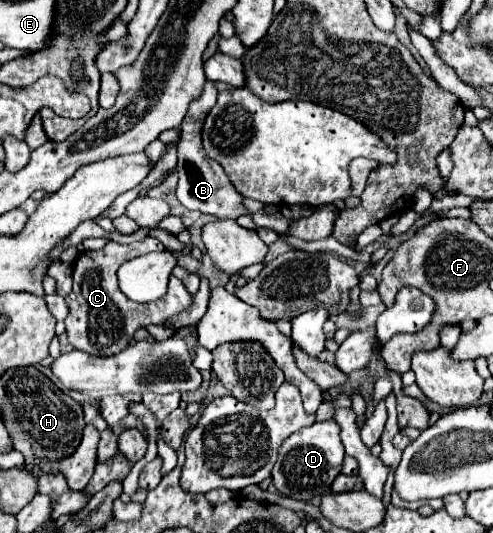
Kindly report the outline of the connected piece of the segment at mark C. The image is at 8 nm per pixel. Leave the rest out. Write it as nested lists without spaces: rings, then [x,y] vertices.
[[[145,237],[139,243],[131,243],[131,245],[109,243],[99,251],[83,251],[79,255],[79,259],[73,265],[73,291],[65,297],[69,307],[69,315],[65,319],[67,337],[75,349],[99,357],[115,355],[129,345],[133,333],[139,327],[161,325],[167,317],[177,315],[191,305],[191,295],[187,293],[183,283],[173,275],[169,278],[167,293],[153,303],[135,303],[119,291],[115,273],[127,259],[145,255],[149,251],[163,251],[163,249],[165,247],[159,239]]]

